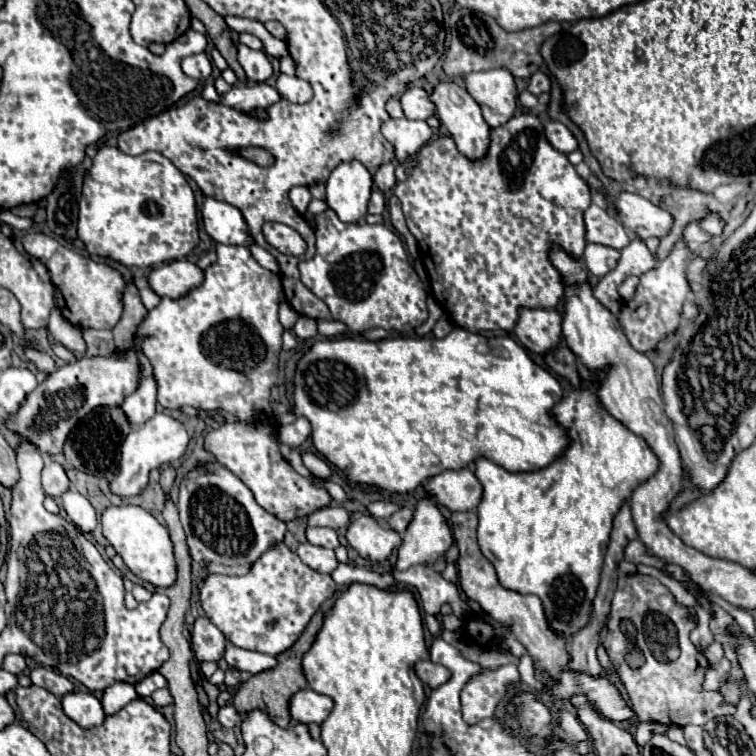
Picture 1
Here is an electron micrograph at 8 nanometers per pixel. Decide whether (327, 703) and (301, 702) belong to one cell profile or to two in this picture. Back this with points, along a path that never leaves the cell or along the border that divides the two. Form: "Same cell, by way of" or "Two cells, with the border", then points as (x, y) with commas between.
Same cell, by way of (305, 697)

